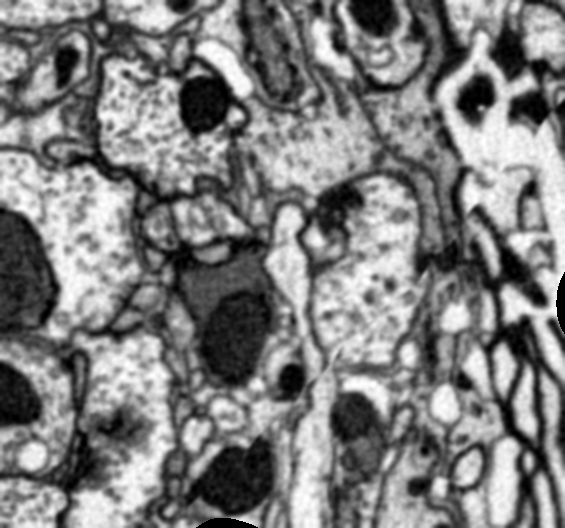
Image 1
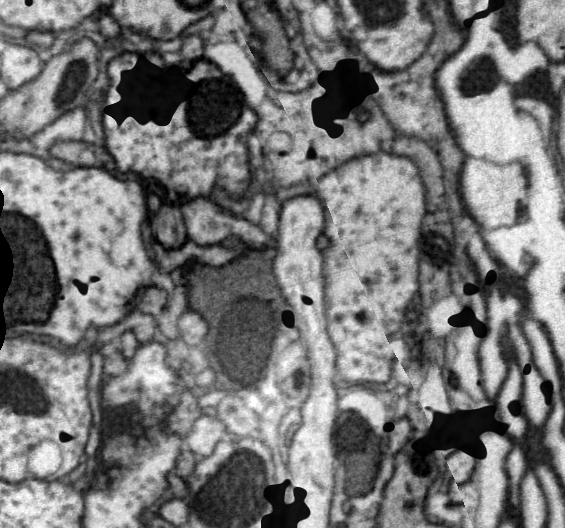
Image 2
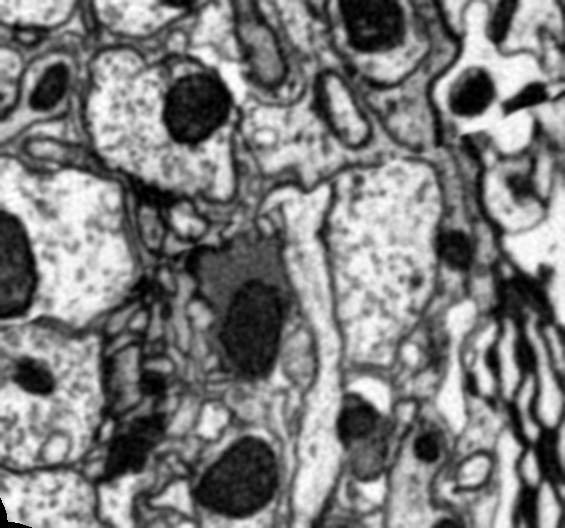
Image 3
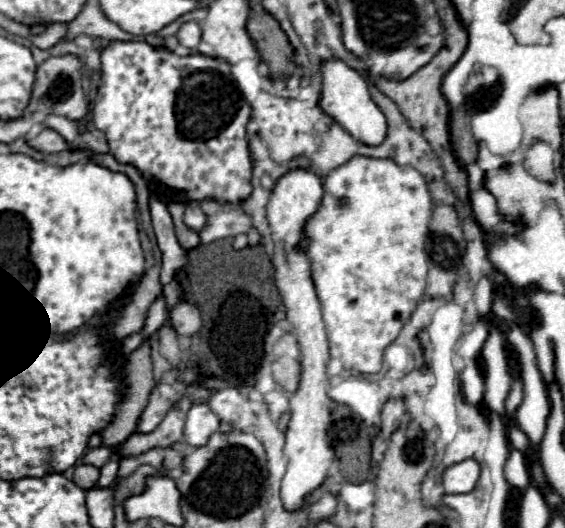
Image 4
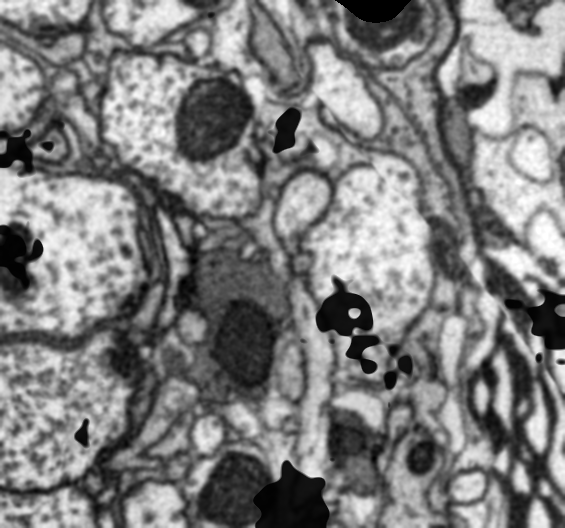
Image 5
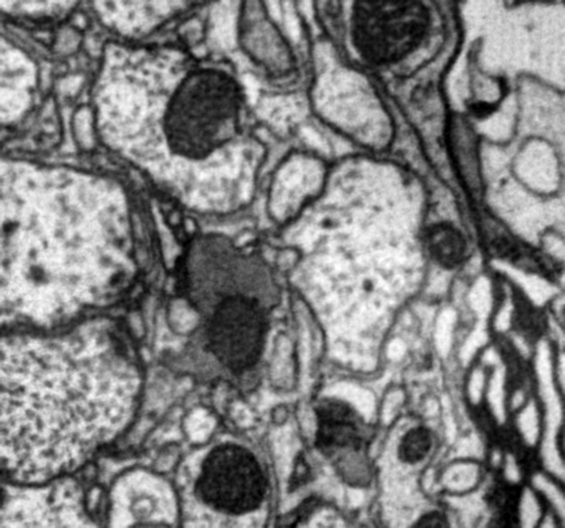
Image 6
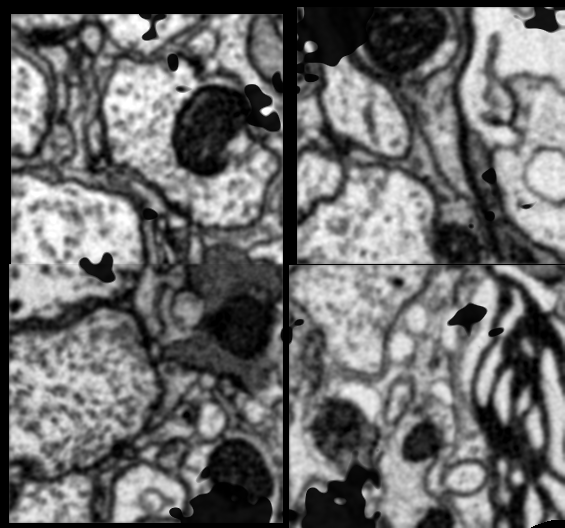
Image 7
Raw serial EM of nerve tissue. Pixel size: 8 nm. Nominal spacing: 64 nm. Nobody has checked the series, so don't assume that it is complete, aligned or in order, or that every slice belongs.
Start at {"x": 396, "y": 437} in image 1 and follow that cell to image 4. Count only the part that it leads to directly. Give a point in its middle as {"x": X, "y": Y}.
{"x": 392, "y": 413}

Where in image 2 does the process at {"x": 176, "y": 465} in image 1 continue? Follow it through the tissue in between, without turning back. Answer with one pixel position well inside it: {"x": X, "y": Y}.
{"x": 187, "y": 461}

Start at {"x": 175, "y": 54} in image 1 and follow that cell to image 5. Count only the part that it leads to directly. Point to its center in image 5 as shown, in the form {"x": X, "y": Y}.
{"x": 198, "y": 43}

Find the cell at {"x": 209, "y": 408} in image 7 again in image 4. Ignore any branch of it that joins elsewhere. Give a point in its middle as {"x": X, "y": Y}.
{"x": 201, "y": 423}

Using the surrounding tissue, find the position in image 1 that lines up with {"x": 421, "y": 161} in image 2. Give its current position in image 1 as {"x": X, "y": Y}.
{"x": 420, "y": 178}

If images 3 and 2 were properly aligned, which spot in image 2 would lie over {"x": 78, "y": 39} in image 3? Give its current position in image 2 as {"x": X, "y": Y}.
{"x": 95, "y": 42}

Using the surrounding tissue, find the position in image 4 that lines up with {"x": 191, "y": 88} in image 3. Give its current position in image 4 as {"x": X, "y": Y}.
{"x": 203, "y": 82}

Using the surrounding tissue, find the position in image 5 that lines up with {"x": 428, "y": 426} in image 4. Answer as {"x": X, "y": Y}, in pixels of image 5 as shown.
{"x": 435, "y": 436}

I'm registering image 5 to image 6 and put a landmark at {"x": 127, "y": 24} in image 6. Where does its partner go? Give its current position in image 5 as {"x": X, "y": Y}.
{"x": 134, "y": 34}

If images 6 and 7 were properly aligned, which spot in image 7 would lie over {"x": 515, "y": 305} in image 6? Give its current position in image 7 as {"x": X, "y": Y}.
{"x": 521, "y": 306}

